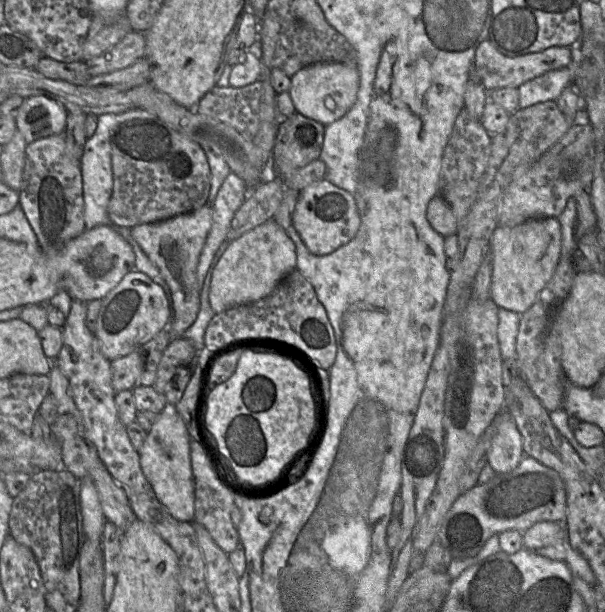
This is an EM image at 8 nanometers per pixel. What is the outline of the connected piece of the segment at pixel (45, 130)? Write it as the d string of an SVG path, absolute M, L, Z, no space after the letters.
M31 96L25 99L16 117L16 129L23 134L27 145L35 140L42 139L51 135L63 134L66 129L66 124L66 109L60 103L47 96Z

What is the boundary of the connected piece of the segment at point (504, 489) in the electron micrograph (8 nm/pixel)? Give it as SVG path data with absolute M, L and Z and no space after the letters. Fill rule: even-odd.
M524 456L512 471L495 474L491 481L476 484L459 495L441 523L436 541L445 547L452 559L477 555L493 535L507 530L523 533L536 523L561 522L566 517L566 488L560 475L532 457Z

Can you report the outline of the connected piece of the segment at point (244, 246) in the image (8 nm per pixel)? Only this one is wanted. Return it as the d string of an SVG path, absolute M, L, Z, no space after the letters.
M274 219L245 232L228 244L213 270L209 290L212 310L219 314L231 307L266 297L296 269L296 261L294 243Z

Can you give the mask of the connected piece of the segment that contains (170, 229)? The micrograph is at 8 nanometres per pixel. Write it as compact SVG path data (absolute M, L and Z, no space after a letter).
M212 205L161 222L131 228L131 236L143 253L159 270L171 292L175 319L167 330L172 338L182 337L195 322L200 308L199 283L196 277L199 256L212 224Z

